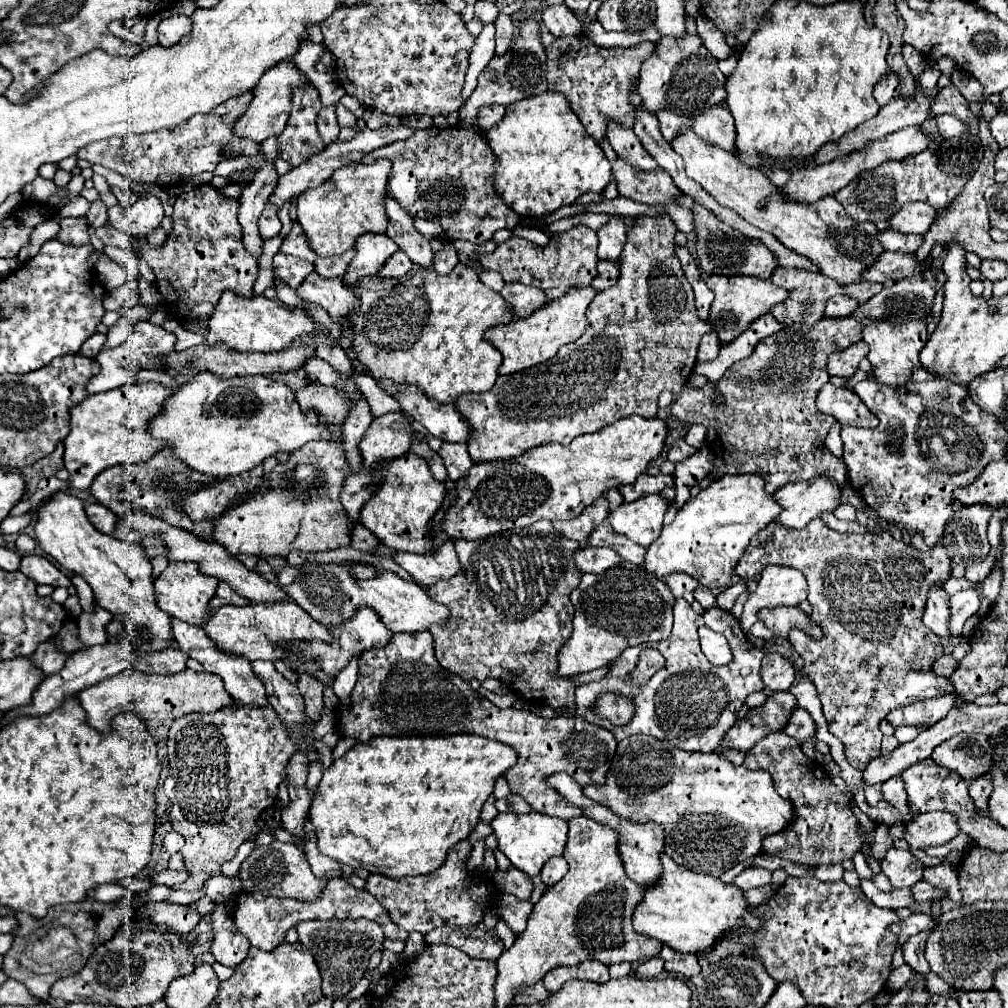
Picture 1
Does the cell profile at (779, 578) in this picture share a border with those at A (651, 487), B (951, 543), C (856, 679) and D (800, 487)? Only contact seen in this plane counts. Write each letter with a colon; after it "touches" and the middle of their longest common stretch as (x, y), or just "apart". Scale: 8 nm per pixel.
A: apart
B: apart
C: touches (793, 568)
D: apart

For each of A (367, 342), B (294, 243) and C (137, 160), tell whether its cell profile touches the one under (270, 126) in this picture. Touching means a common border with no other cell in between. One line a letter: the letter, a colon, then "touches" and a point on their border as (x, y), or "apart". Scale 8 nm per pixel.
A: apart
B: apart
C: touches (239, 118)

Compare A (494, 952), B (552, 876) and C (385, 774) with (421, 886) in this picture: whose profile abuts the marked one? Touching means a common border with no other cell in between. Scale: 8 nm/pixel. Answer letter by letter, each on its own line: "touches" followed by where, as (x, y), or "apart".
A: touches (452, 926)
B: apart
C: touches (419, 874)

